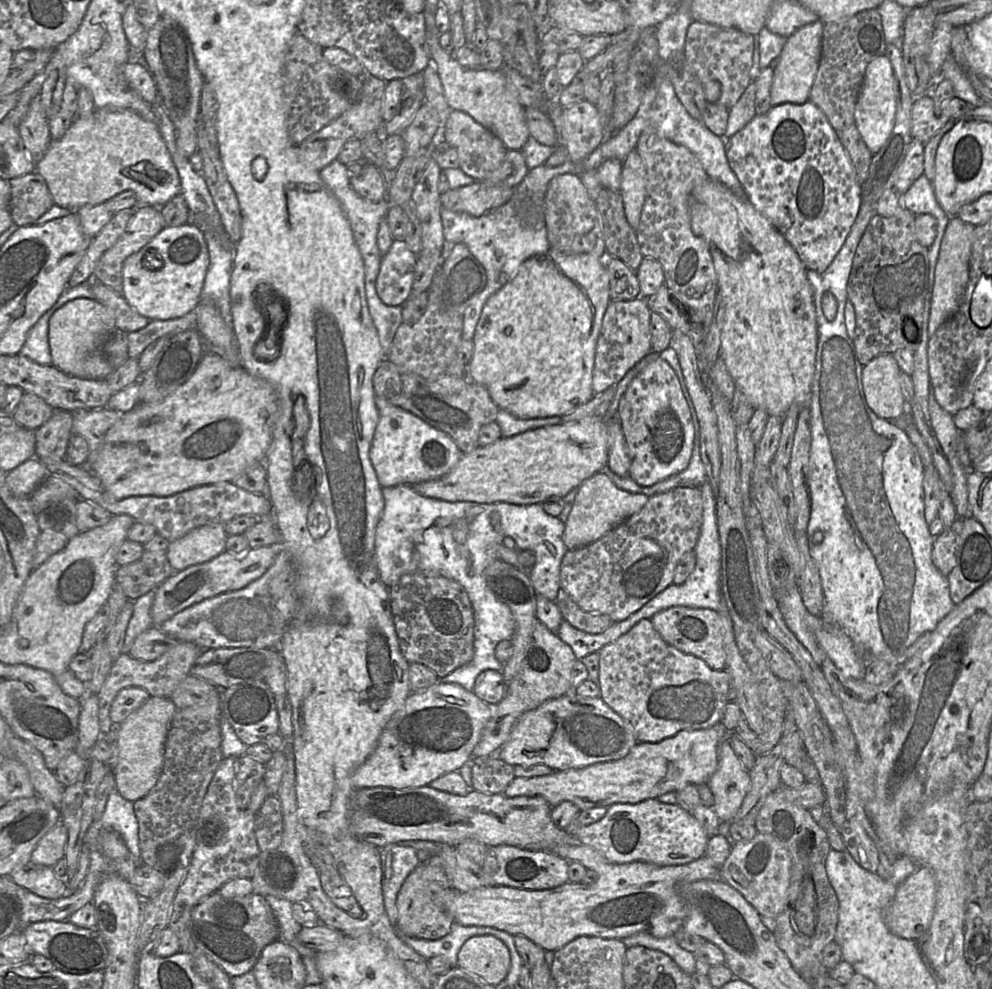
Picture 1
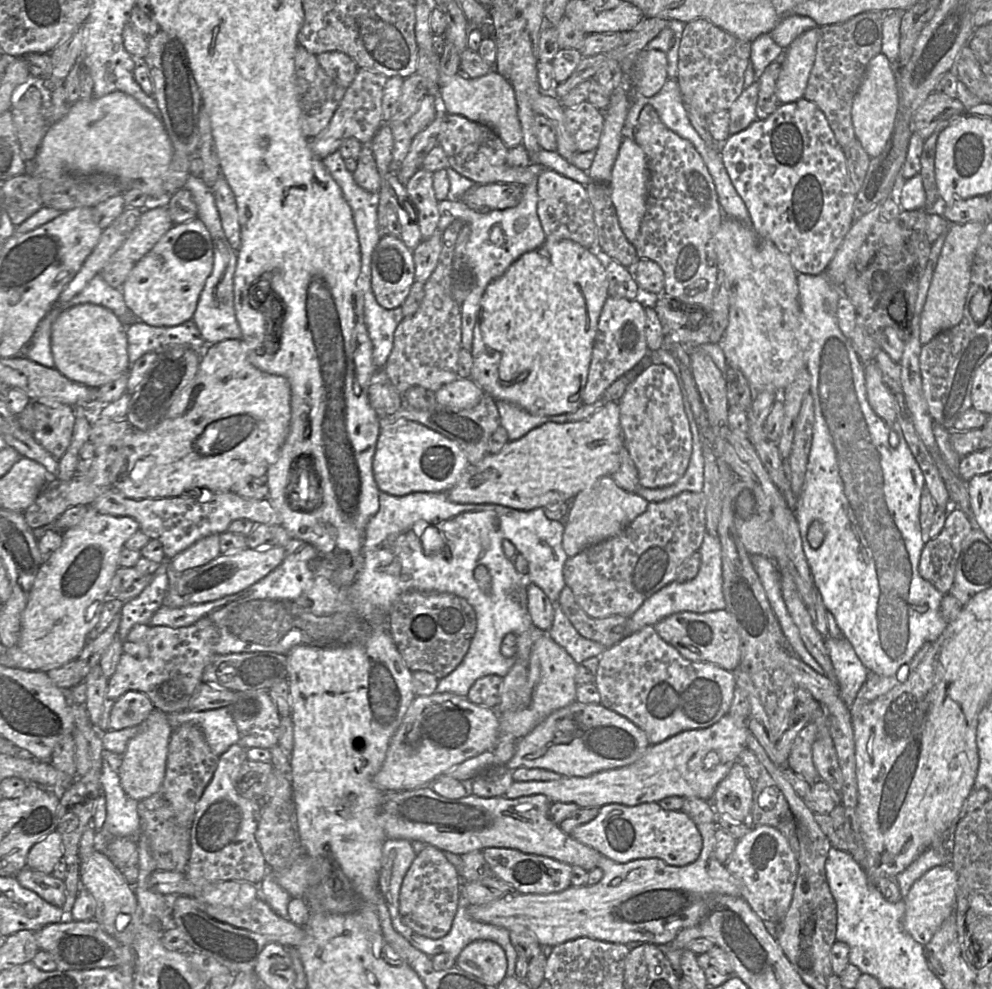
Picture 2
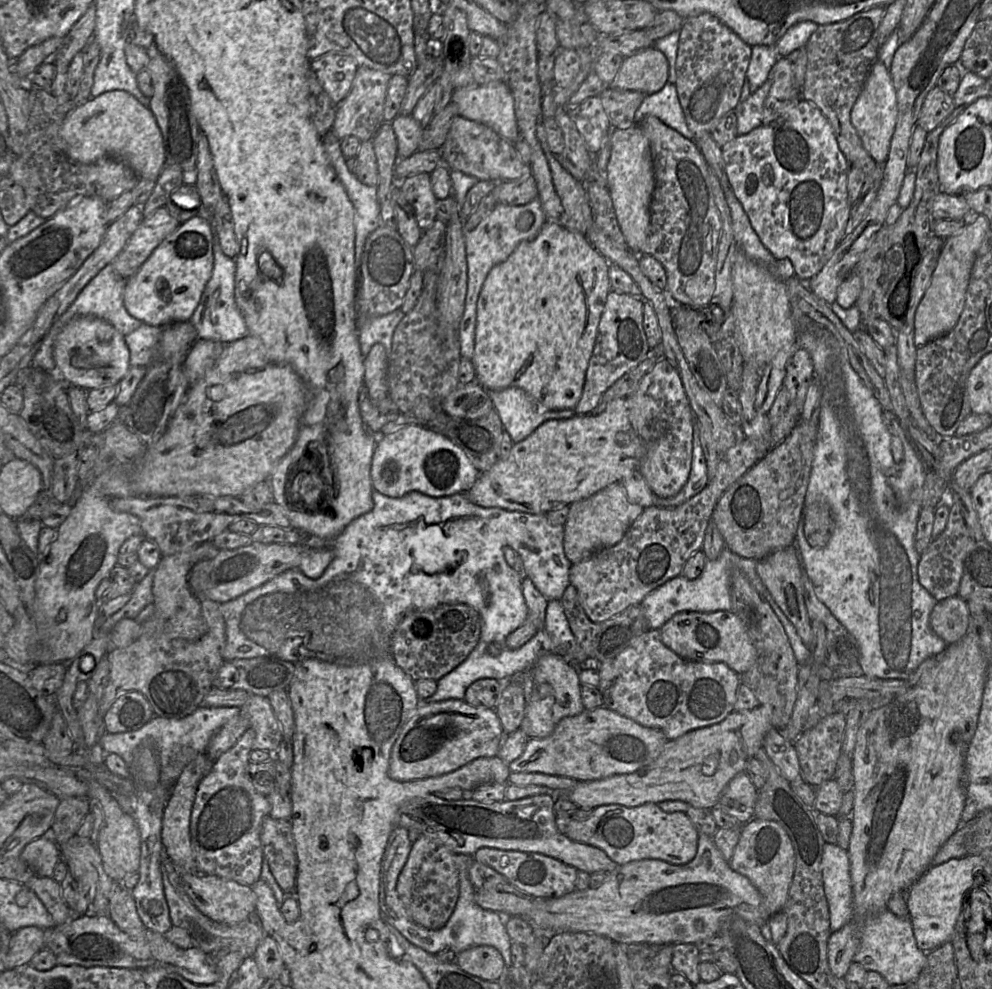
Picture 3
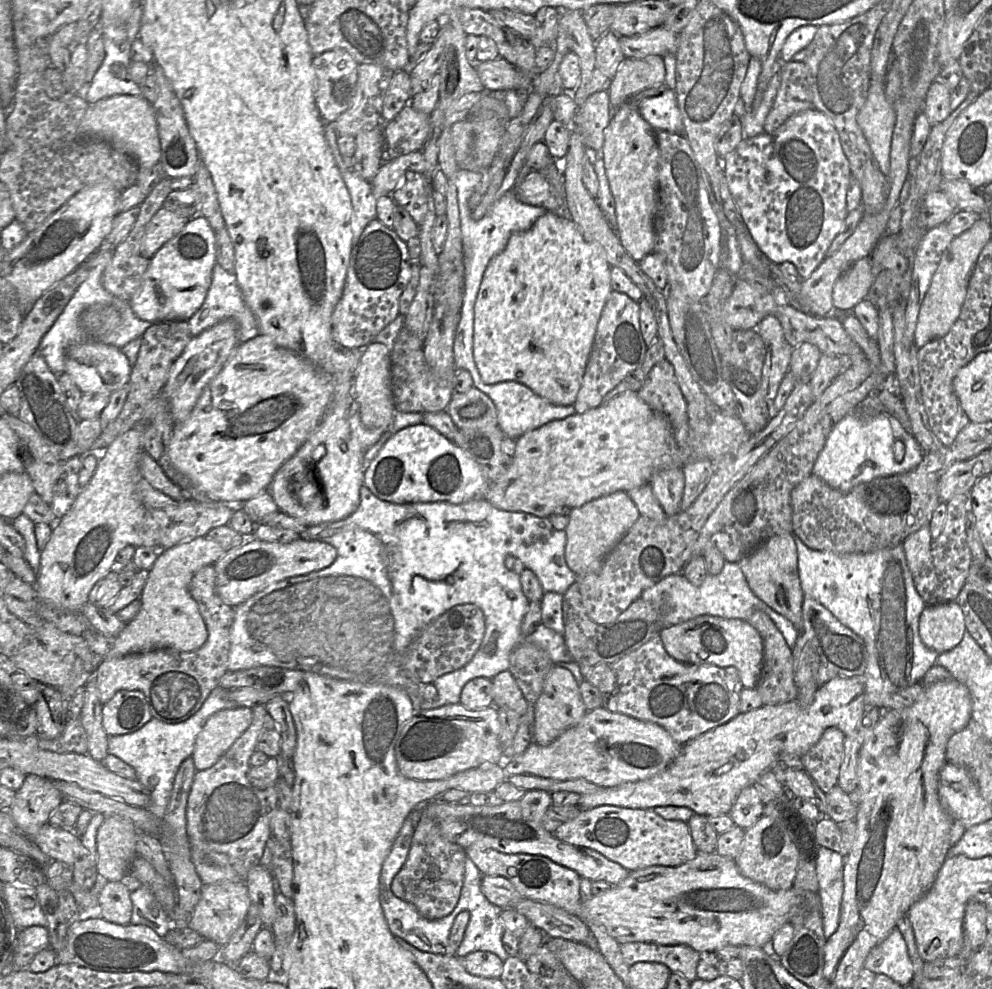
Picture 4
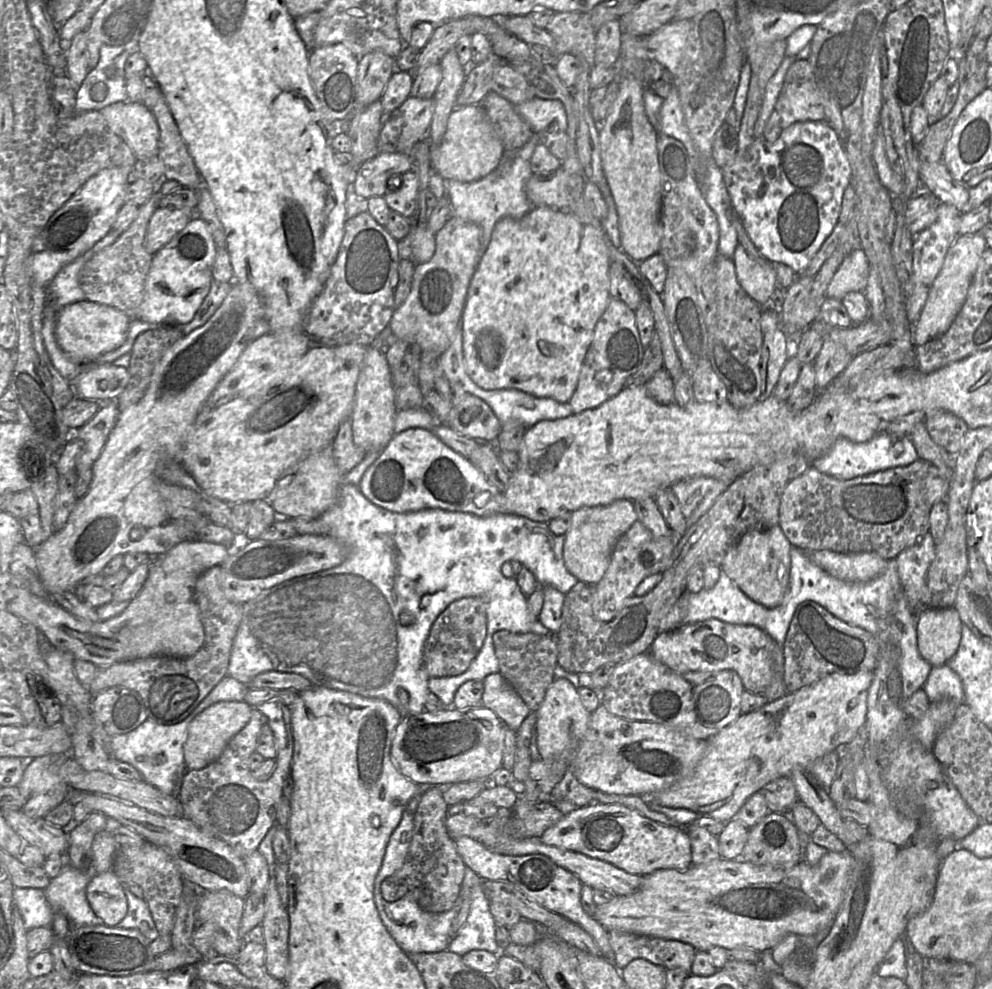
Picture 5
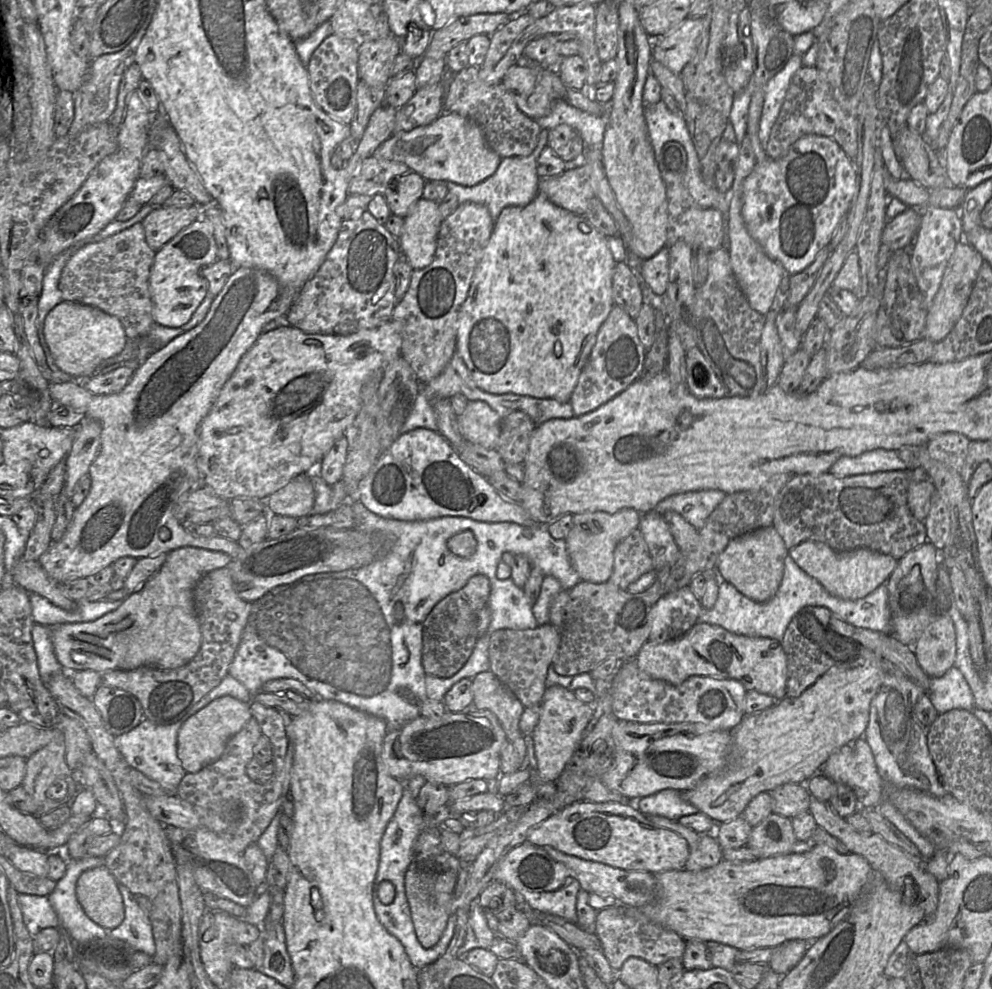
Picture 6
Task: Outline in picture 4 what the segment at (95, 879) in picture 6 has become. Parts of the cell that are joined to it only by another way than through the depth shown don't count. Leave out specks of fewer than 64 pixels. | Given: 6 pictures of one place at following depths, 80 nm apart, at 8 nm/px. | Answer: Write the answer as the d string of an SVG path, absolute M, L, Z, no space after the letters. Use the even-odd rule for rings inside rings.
M107 881L98 895L102 918L117 925L128 925L132 915L130 891L122 881Z

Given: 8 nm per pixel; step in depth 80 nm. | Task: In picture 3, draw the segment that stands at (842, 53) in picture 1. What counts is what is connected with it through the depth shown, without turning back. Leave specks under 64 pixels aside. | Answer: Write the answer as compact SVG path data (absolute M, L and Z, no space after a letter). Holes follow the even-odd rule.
M885 6L861 11L847 20L819 25L806 43L807 67L801 90L802 99L815 105L833 127L838 146L849 167L860 168L869 175L877 166L864 148L851 122L851 111L859 97L872 64L878 59L878 29L885 14Z

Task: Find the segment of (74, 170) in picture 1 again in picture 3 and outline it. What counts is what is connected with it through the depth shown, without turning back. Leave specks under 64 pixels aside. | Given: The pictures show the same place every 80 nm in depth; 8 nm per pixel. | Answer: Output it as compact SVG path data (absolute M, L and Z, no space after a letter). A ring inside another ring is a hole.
M112 90L71 110L61 125L56 138L56 149L75 162L90 164L104 157L113 157L128 164L138 179L156 181L165 167L165 149L161 131L150 108L141 104L132 94L124 90Z

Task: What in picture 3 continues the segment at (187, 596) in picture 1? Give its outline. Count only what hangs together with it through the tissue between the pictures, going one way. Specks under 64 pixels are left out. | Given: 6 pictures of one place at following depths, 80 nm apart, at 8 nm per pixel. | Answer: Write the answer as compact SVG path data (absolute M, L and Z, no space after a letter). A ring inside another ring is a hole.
M251 542L234 550L217 551L211 560L212 569L205 596L217 603L233 600L257 588L277 575L297 569L311 579L319 578L333 559L330 548L308 548L296 544L264 544Z

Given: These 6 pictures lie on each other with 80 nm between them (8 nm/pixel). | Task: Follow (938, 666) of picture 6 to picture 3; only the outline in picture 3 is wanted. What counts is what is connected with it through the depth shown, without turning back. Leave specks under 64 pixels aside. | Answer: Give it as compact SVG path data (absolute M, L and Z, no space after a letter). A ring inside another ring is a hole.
M957 595L937 601L930 613L929 625L947 645L958 641L969 626L966 601Z

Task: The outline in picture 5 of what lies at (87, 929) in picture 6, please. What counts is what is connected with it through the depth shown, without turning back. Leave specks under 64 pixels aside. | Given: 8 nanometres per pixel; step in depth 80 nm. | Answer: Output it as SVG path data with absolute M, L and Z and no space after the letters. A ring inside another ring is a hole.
M94 861L93 866L87 872L80 871L70 864L66 864L60 875L51 879L49 886L44 890L47 901L54 912L63 914L75 927L104 924L93 912L86 898L86 887L96 874Z

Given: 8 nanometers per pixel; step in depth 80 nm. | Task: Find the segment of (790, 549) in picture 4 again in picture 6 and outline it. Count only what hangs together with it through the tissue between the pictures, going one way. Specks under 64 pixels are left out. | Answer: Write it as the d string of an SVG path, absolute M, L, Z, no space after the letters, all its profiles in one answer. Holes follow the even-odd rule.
M774 527L756 529L729 542L719 556L717 576L749 599L758 603L768 602L779 589L784 574L784 560L789 551Z

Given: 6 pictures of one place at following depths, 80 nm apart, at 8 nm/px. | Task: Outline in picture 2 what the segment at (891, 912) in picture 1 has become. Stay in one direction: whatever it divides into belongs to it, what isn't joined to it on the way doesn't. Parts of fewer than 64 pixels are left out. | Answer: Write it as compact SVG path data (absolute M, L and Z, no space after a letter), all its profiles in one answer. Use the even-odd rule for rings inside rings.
M950 864L931 868L917 879L905 899L904 928L920 945L926 945L942 923L955 914L957 901L957 874Z

